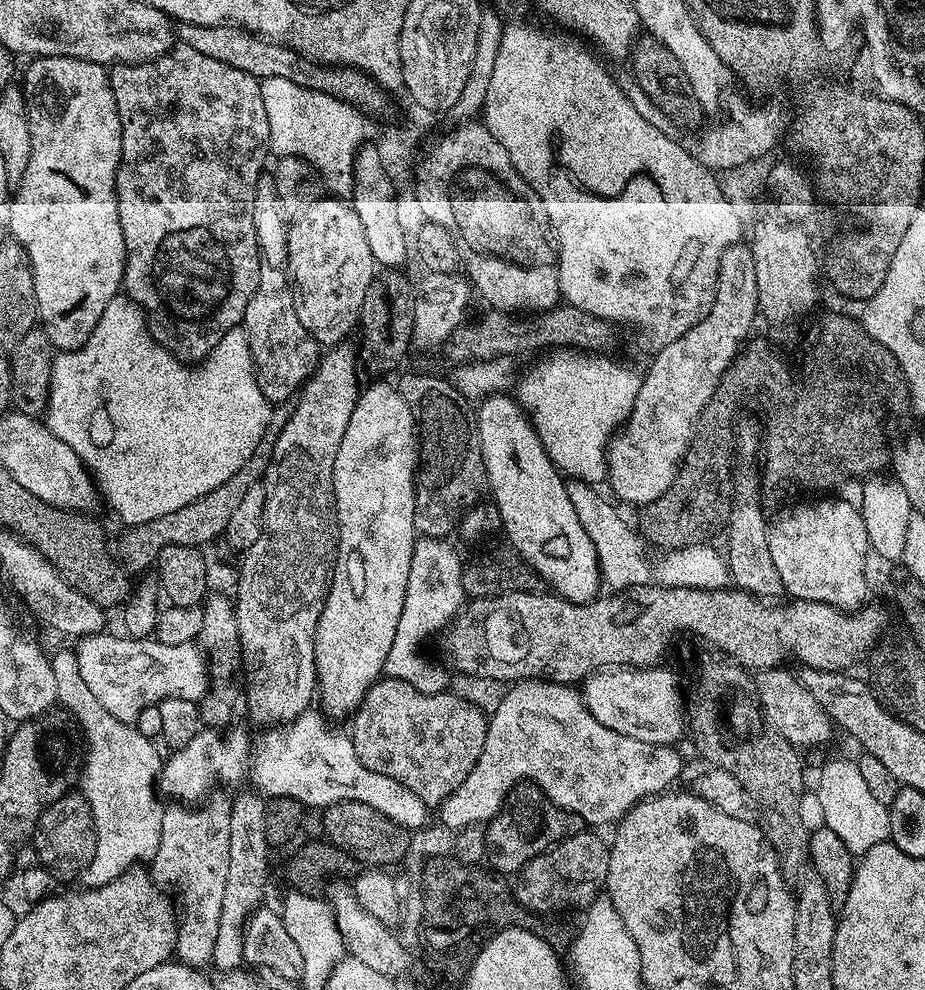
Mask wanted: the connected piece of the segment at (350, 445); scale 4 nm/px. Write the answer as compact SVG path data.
M365 387L334 458L340 548L314 646L318 700L329 717L355 712L370 686L384 676L386 654L394 646L398 618L402 618L406 602L406 582L418 539L414 522L417 463L418 429L399 387Z

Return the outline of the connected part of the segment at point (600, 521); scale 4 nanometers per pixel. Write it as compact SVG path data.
M571 479L567 483L570 502L574 503L574 512L578 522L589 535L599 558L600 575L603 583L613 591L627 591L634 587L645 587L651 580L652 564L643 537L630 528L621 514L599 493L593 485Z

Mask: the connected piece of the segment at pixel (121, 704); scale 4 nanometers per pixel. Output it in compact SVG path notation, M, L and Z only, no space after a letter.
M107 631L93 636L79 637L74 651L78 658L78 670L86 687L98 698L98 702L118 722L135 725L142 710L155 708L166 698L186 698L201 701L210 691L210 664L205 653L193 642L182 646L166 646L155 638L134 640L127 635L108 636Z

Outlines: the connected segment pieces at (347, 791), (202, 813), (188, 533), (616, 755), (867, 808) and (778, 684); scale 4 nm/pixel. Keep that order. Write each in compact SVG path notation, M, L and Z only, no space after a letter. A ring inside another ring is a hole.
M309 710L297 716L295 720L289 720L279 730L272 730L268 737L260 744L260 761L256 764L256 780L259 791L265 797L289 796L298 798L309 809L323 810L331 804L340 804L344 800L362 802L370 806L370 810L381 808L404 824L420 824L424 820L424 808L415 796L409 795L400 788L402 782L393 783L394 778L388 778L386 774L378 774L378 770L370 770L362 766L362 758L358 758L358 750L354 750L354 742L347 731L339 732L331 728L329 717L320 710Z
M215 796L205 799L197 812L187 812L184 806L165 807L162 838L158 838L158 850L150 861L150 875L156 887L180 895L175 955L179 963L199 970L211 961L218 942L222 898L226 894L226 877L230 871L232 800Z
M273 415L268 421L268 429L264 432L263 438L254 448L254 454L242 464L242 470L230 474L230 478L222 482L222 486L214 486L210 494L202 494L202 498L190 502L190 506L182 506L182 510L174 510L174 514L162 514L162 518L150 518L150 522L125 527L124 533L114 540L114 552L119 563L129 573L135 574L143 568L151 569L155 565L157 554L166 546L190 546L203 549L204 544L210 543L211 540L216 540L219 536L221 539L227 533L230 518L234 510L238 510L242 497L250 491L250 486L261 483L266 466L269 465L270 458L273 456L273 444L286 420L285 415Z
M522 680L509 688L512 689L501 698L500 705L490 712L486 746L474 770L470 770L456 792L449 796L444 819L450 824L466 824L499 812L509 803L517 785L531 782L559 808L578 814L585 825L612 826L623 820L635 804L667 793L684 768L675 747L638 742L638 738L626 738L626 734L618 734L618 730L602 726L602 722L598 722L598 718L594 718L594 714L584 705L583 695L575 687L549 684L547 680Z
M855 759L838 760L826 765L820 772L820 789L816 796L820 799L820 812L824 815L823 827L834 830L853 857L859 858L889 839L888 805L874 799L874 793L862 779L862 770Z
M787 667L765 668L755 673L756 695L760 707L764 709L764 718L768 725L786 742L790 742L798 750L804 748L820 748L832 740L834 725L831 718L814 702L814 694L802 686L799 675L787 672Z

